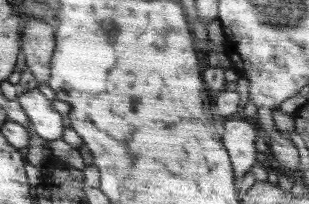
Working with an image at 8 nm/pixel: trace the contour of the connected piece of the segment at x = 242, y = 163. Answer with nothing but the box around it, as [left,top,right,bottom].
[223,118,260,178]

